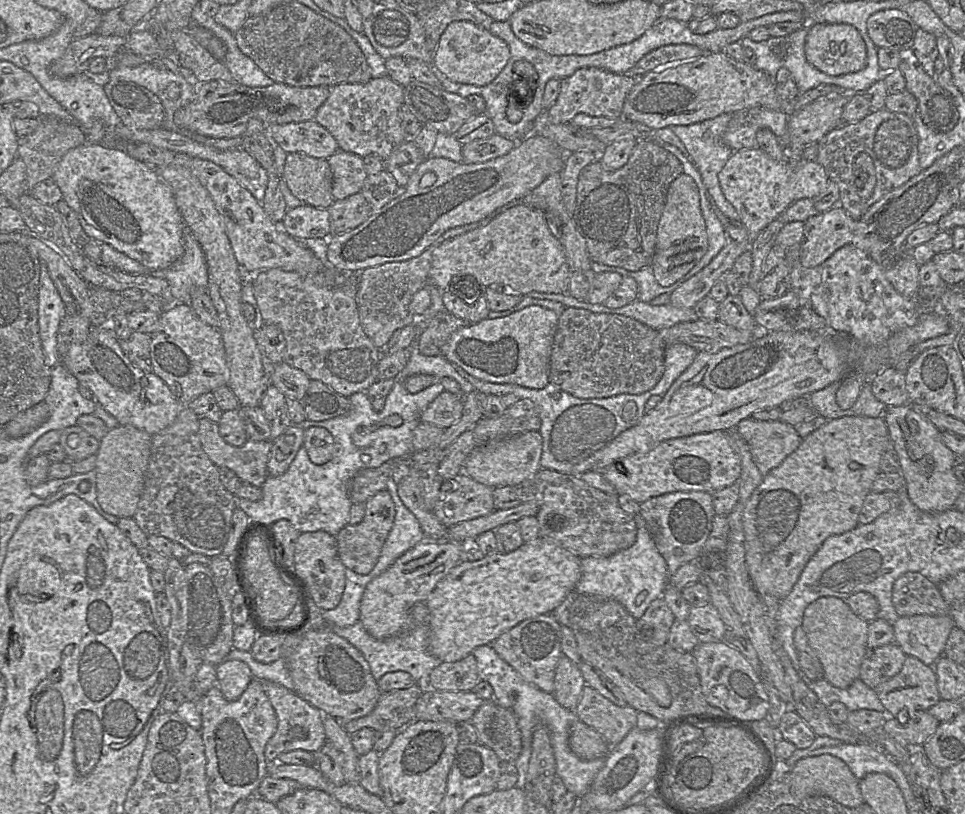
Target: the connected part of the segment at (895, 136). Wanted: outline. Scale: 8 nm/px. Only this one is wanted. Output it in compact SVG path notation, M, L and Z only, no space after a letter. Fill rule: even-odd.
M883 108L871 111L857 122L841 124L823 136L817 142L818 154L815 160L824 167L830 180L837 183L839 205L852 218L859 219L869 206L922 171L919 165L918 141L912 116ZM861 152L871 157L876 173L873 193L866 201L858 195L854 181L854 161Z

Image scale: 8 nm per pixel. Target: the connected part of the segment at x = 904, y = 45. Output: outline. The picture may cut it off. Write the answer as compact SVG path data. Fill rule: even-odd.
M901 9L880 10L868 18L867 32L878 48L911 49L917 25Z

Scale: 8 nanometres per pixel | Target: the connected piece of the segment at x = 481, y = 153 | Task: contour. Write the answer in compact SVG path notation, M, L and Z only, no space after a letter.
M494 133L488 138L476 139L462 145L464 163L481 163L509 153L517 142Z

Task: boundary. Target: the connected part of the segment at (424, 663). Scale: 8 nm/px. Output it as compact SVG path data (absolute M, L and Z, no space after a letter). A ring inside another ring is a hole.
M418 602L413 606L411 610L411 624L405 632L386 639L378 640L373 638L359 621L350 627L344 628L338 627L333 623L324 623L322 629L313 630L333 632L347 640L363 655L376 681L387 673L403 671L409 673L415 682L425 683L431 671L442 663L438 658L430 654L428 650L430 622L426 602Z

